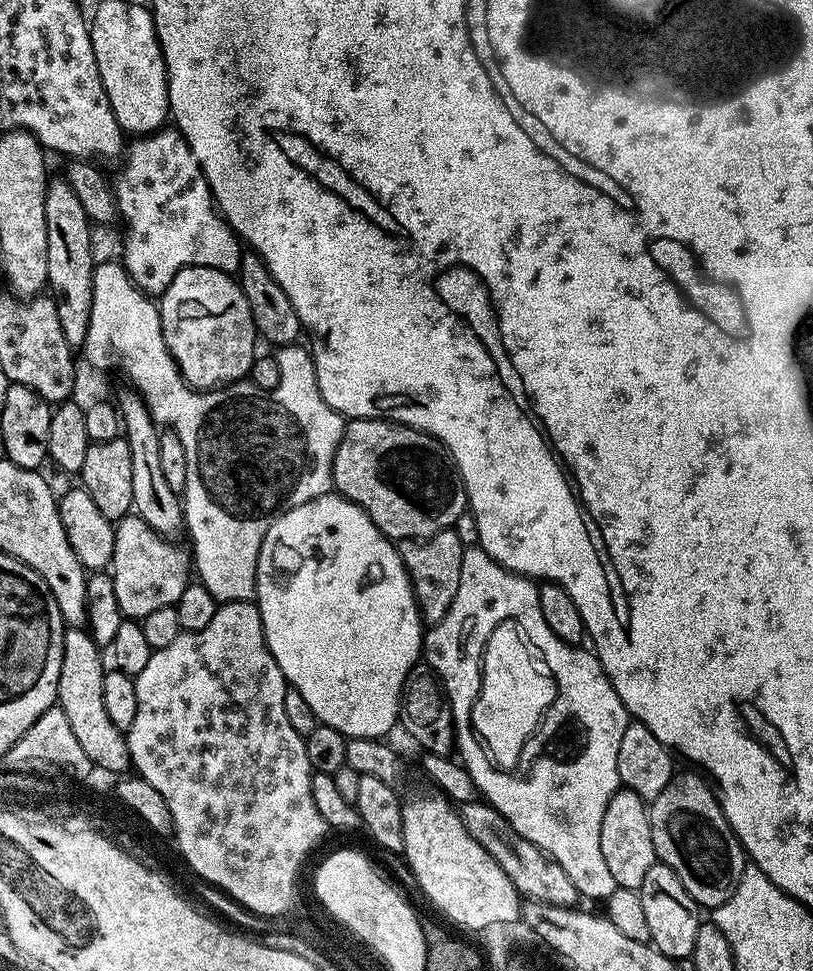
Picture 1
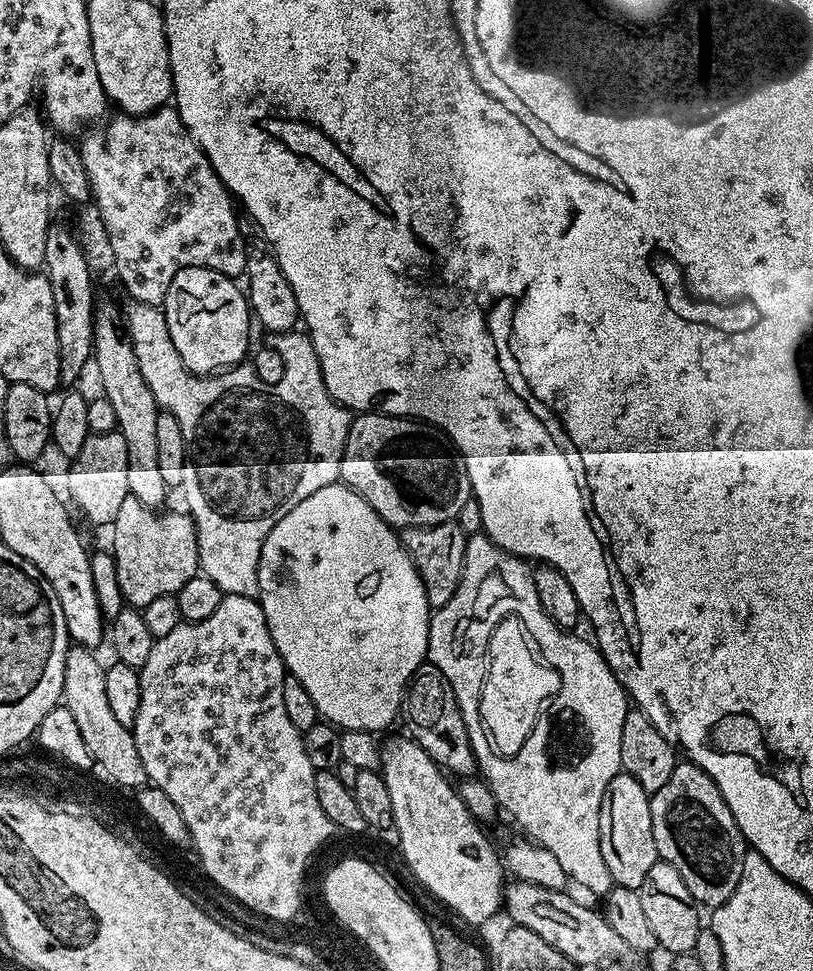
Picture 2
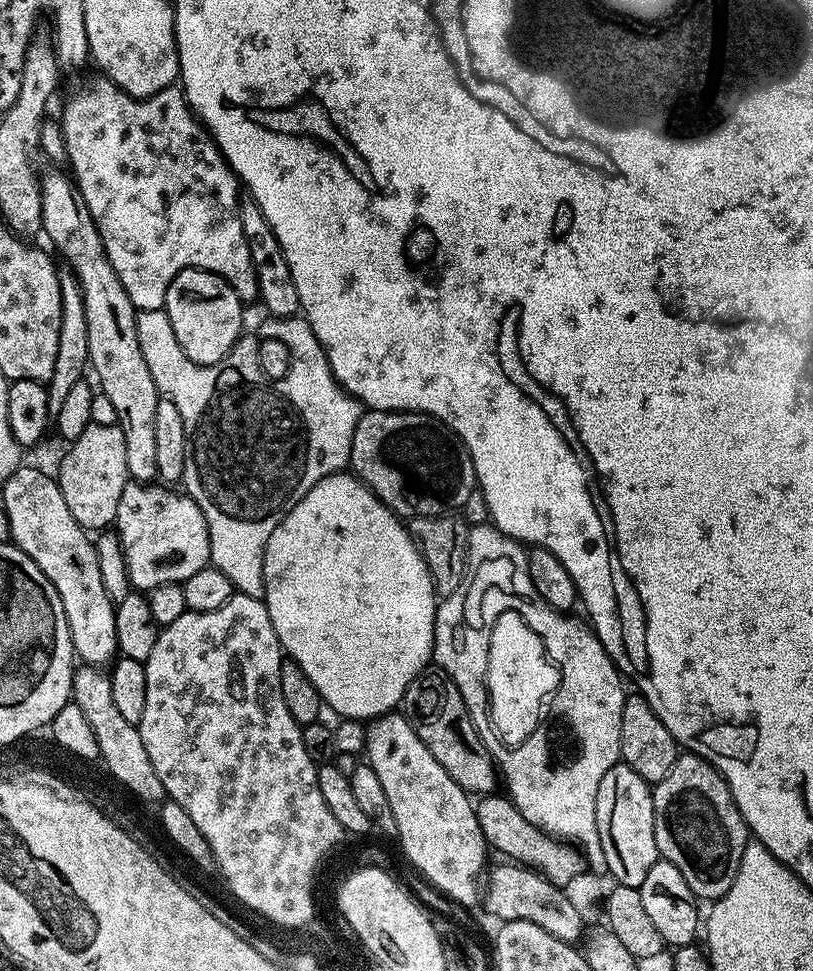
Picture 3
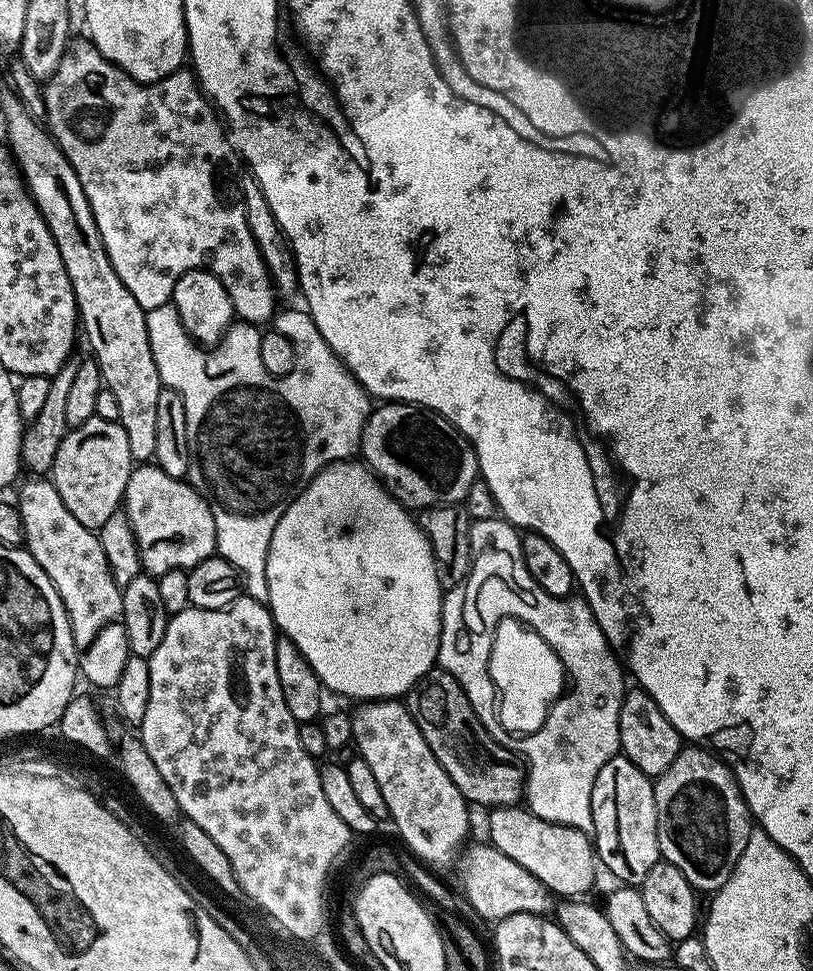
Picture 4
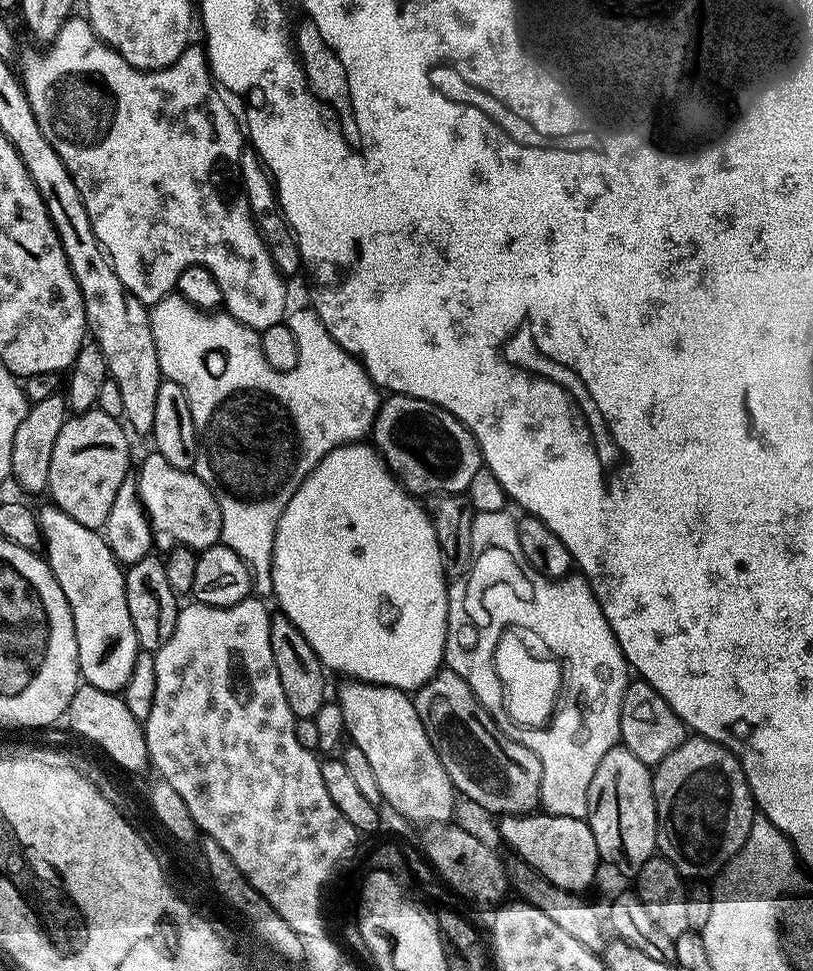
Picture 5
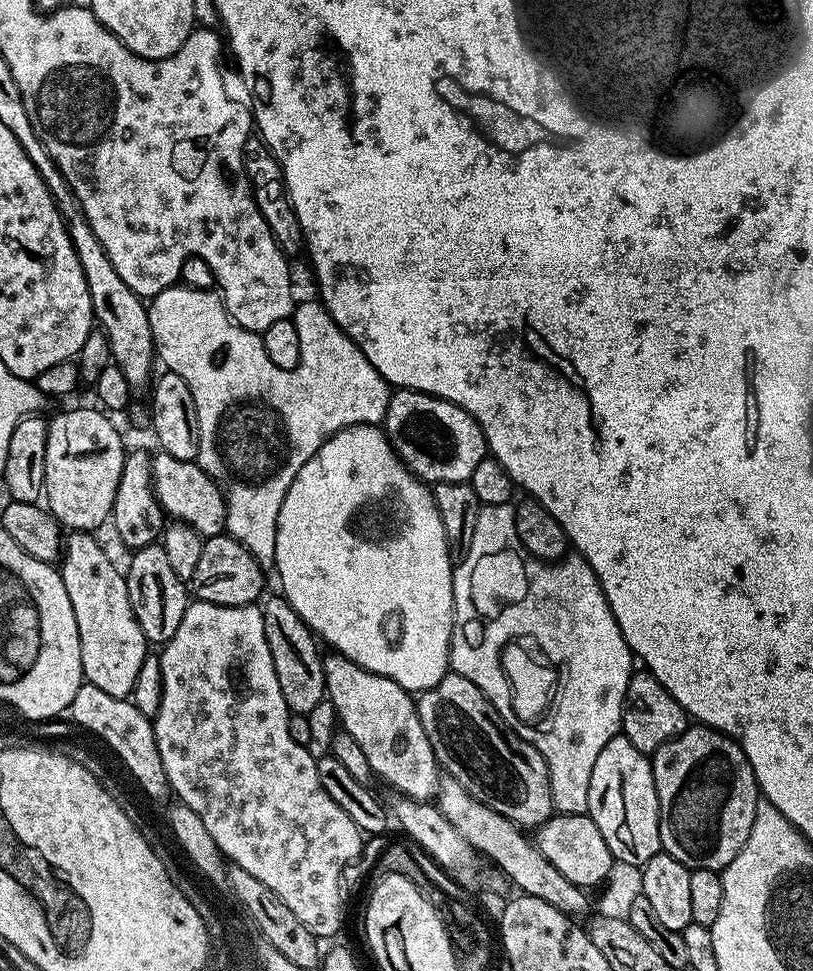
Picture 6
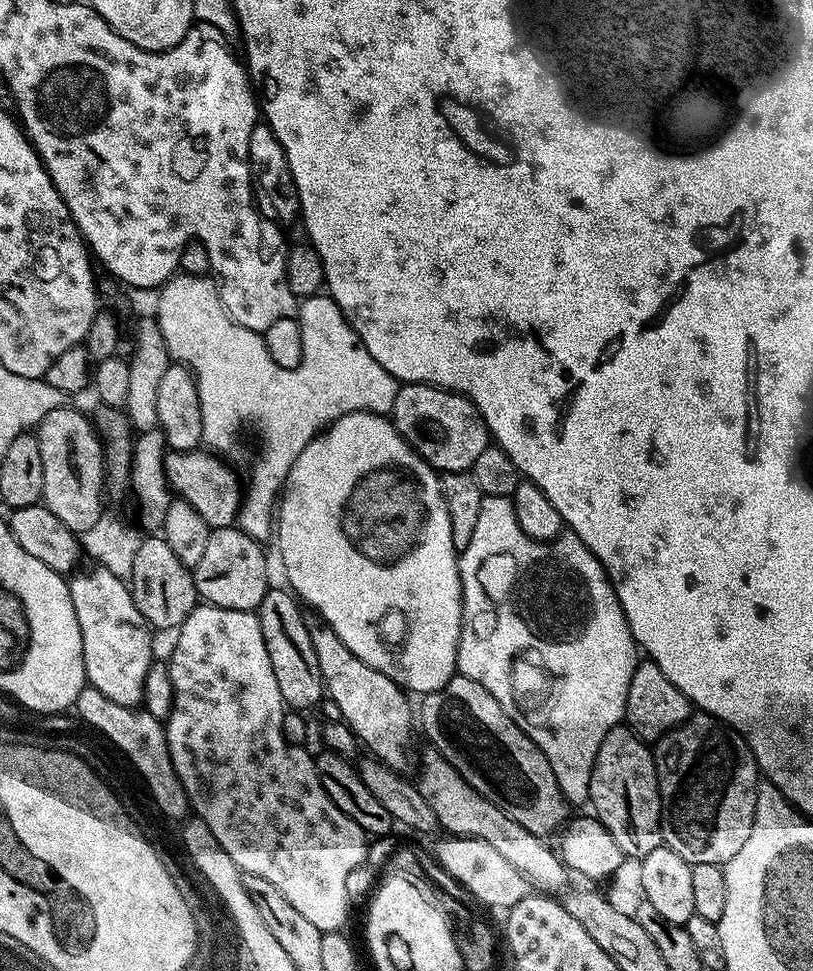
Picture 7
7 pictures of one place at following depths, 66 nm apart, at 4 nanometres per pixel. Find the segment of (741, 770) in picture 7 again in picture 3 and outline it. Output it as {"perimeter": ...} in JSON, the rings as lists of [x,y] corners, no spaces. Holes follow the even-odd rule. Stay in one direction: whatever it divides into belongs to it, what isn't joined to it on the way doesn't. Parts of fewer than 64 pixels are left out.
{"perimeter":[[[677,755],[674,766],[670,766],[670,774],[652,788],[652,801],[656,815],[654,838],[657,853],[666,862],[674,862],[682,878],[686,878],[686,886],[690,886],[692,893],[701,901],[715,902],[726,895],[730,886],[734,886],[734,874],[738,874],[742,850],[750,843],[750,833],[722,774],[700,756]]]}

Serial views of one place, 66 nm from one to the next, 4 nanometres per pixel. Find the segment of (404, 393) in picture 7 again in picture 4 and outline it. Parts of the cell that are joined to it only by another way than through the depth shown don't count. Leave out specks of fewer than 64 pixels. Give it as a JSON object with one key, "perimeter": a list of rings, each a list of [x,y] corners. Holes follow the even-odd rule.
{"perimeter":[[[384,402],[373,407],[360,435],[359,455],[399,504],[409,510],[433,508],[439,504],[459,505],[466,498],[470,486],[478,478],[480,467],[476,448],[442,414],[416,404]]]}

